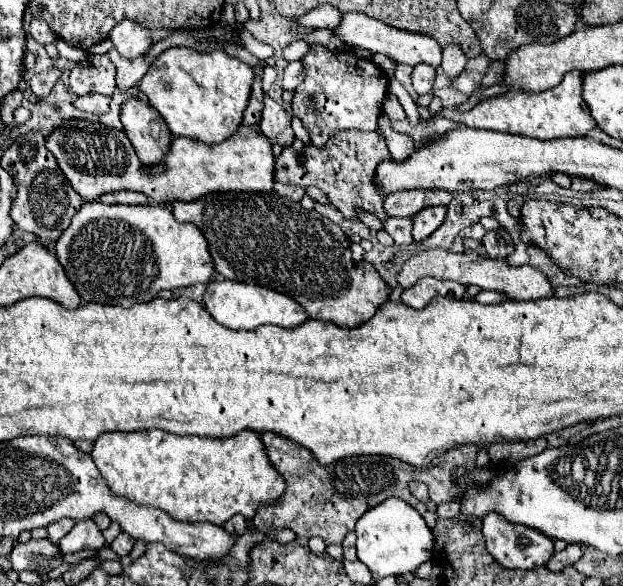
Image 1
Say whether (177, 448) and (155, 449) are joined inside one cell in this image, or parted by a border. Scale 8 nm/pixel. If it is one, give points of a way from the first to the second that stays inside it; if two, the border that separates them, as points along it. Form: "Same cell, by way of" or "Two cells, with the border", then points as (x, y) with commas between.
Same cell, by way of (165, 449)

